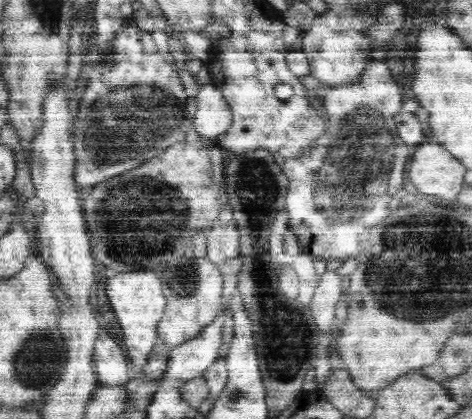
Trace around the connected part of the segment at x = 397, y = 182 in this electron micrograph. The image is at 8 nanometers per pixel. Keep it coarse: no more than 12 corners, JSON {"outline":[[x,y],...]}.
{"outline":[[386,60],[330,88],[326,136],[288,160],[290,227],[359,257],[403,188]]}

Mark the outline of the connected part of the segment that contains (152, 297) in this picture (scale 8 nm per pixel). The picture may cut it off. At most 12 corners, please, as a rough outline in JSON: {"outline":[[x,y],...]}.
{"outline":[[152,270],[120,272],[107,296],[130,367],[143,370],[166,306]]}

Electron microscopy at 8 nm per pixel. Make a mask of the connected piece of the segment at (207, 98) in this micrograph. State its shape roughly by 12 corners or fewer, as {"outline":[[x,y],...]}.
{"outline":[[216,85],[195,96],[193,126],[206,138],[224,135],[233,114]]}

